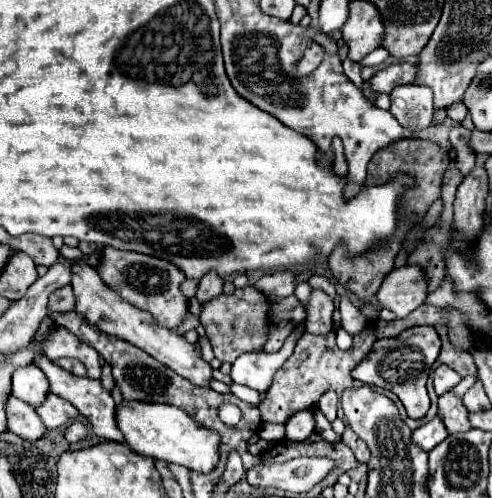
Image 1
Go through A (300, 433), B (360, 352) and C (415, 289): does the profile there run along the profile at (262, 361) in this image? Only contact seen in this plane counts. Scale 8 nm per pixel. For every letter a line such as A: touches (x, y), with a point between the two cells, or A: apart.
A: apart
B: touches (283, 363)
C: apart

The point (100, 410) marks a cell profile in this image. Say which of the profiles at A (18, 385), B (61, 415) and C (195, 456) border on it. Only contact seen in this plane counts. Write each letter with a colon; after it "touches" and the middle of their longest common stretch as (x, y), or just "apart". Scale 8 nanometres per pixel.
A: touches (44, 375)
B: touches (67, 400)
C: touches (118, 427)

